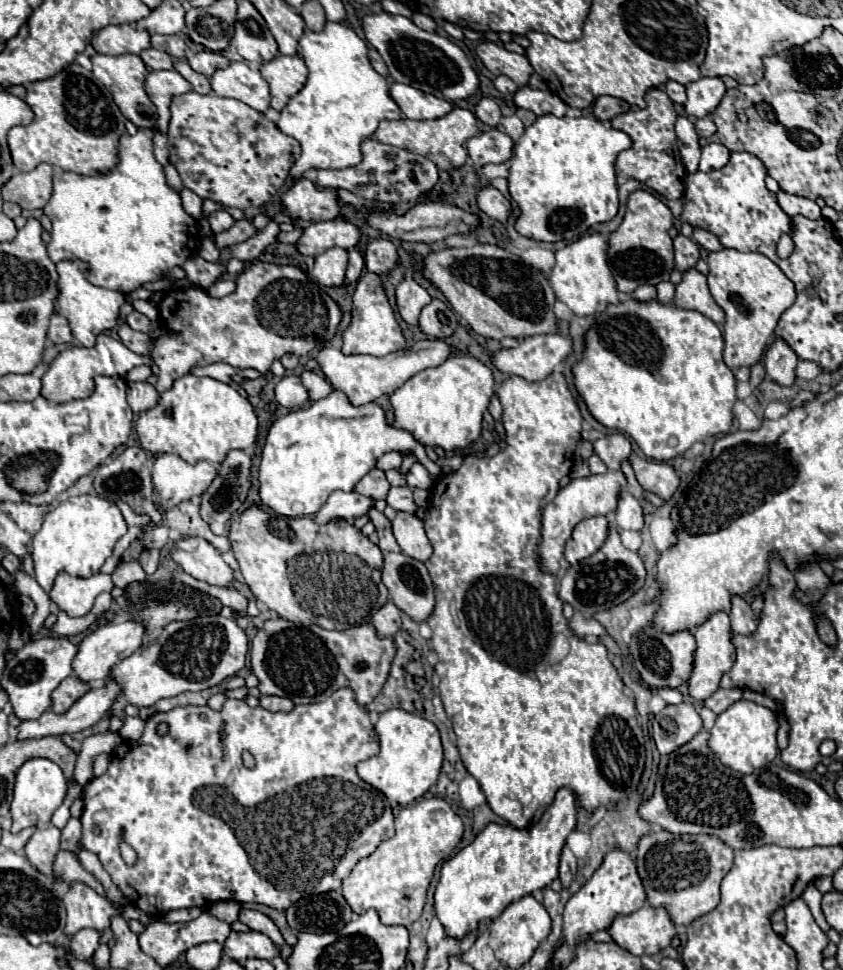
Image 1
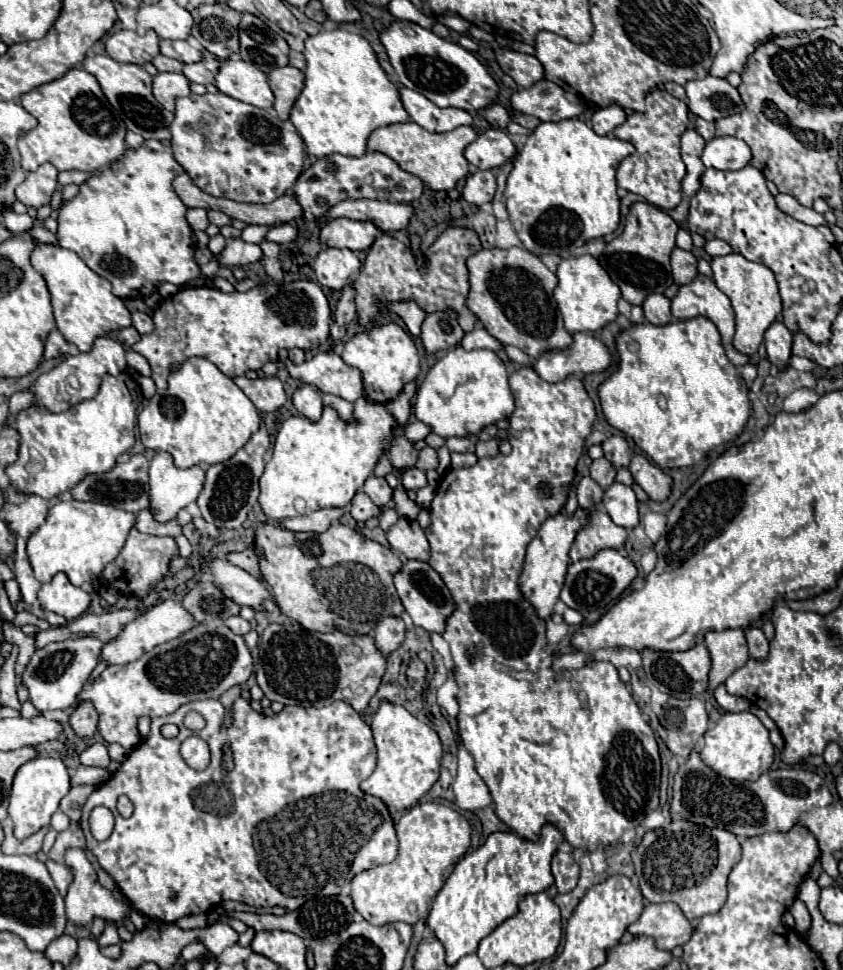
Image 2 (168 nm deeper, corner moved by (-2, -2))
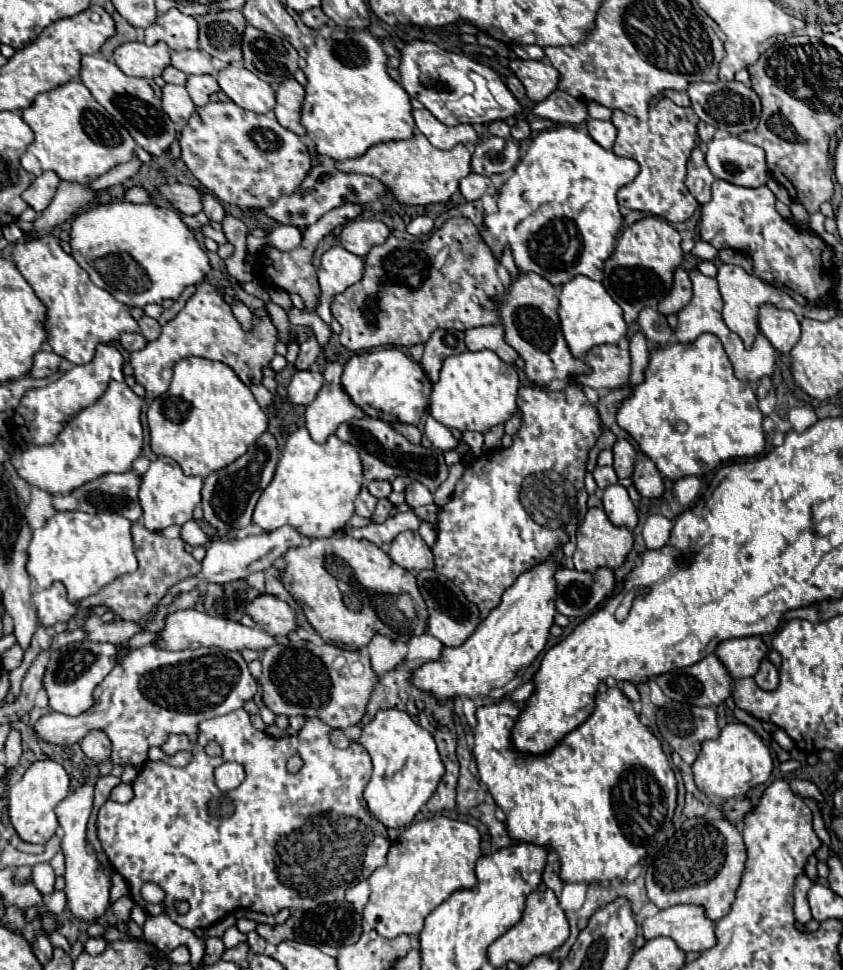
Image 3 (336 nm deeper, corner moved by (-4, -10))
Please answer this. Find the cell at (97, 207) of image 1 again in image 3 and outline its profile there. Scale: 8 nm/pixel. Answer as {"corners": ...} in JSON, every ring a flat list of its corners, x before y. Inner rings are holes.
{"corners":[[100,204,94,210,78,214,72,220,70,246,74,260,90,274,92,282,108,290,118,302,126,306,144,308,146,304,162,304,164,300,176,300,190,284,200,284,210,272,208,256,196,242,194,234,182,222,180,214,172,208,160,208,154,204]]}

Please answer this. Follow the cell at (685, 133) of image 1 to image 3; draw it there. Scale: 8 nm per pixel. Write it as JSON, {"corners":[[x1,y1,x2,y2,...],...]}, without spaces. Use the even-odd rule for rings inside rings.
{"corners":[[700,148,692,150,692,156,688,160,688,176,686,176,686,186,690,194,700,202,706,204,710,200,710,186,716,178,708,170,708,164,704,160,704,152]]}

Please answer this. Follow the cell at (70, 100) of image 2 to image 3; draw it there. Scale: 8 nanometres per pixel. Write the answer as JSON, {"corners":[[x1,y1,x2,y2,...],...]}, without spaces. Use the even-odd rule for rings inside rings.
{"corners":[[70,80,38,94,34,104,22,110,22,118,32,128,34,142,26,148,20,162,22,168,34,176,52,170,62,180,88,184,134,156,134,138,90,96,90,90,80,80]]}

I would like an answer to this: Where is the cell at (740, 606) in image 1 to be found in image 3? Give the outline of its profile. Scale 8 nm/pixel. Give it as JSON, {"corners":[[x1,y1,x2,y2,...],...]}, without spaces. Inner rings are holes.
{"corners":[[768,658,760,664,760,670,756,672,754,680,756,680,756,684,762,690,774,690,774,688,778,688,778,670,774,668,774,664]]}

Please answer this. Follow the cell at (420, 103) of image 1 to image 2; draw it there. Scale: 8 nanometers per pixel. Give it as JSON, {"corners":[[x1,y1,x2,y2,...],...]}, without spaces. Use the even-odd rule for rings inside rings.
{"corners":[[400,88,400,98,402,98,404,110,410,114,410,118,428,132,448,132,458,126,472,124,472,116,466,110,438,108,426,96,422,96,410,88]]}

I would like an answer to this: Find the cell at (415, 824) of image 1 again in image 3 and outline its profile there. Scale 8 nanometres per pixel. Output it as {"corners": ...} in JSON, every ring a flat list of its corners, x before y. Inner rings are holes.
{"corners":[[432,816,420,822,414,822,398,836,396,842,392,842,388,856,386,856,386,864,374,870,372,876,368,878,372,894,362,912,364,920,384,938,396,938,400,934,408,934,408,936,420,934,424,926,424,918,436,906,440,906,444,900,448,900,458,890,474,888,474,884,478,882,476,872,474,872,474,864,478,856,480,856,480,834,476,826,470,826,466,822,452,820,446,816]]}

